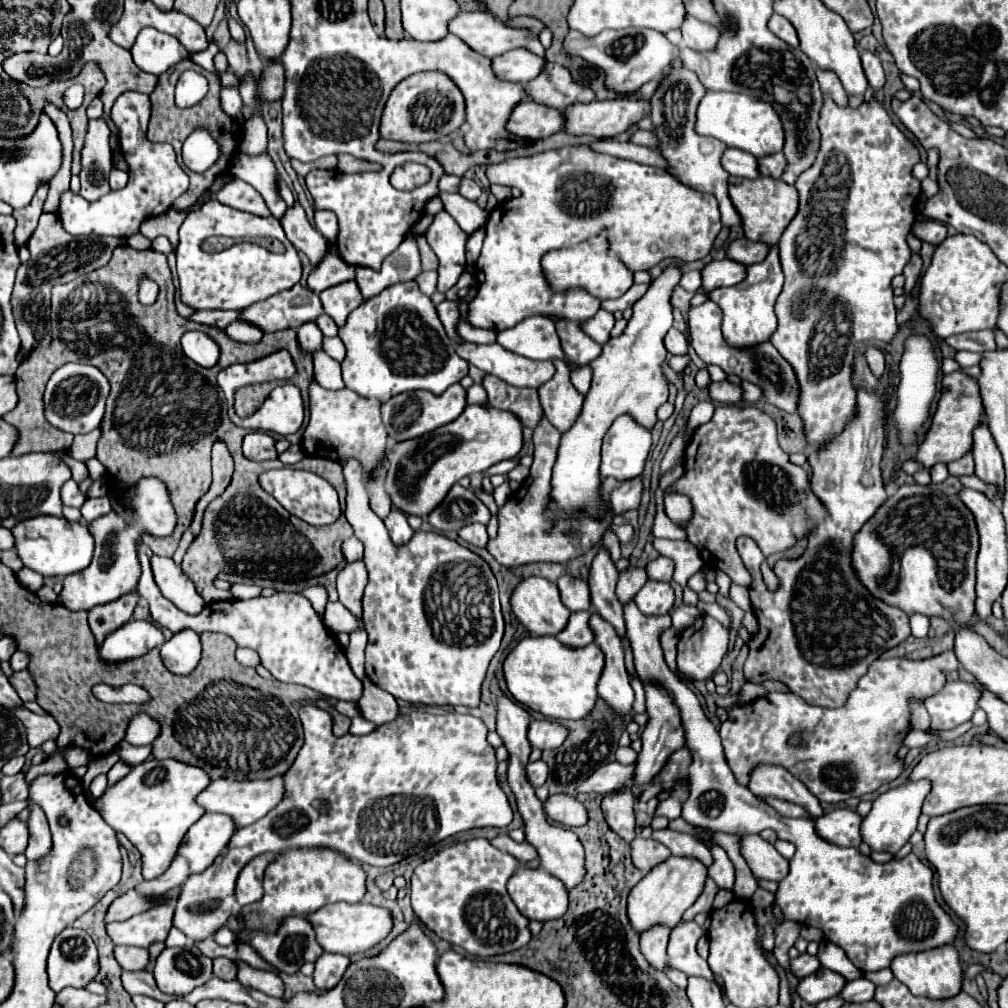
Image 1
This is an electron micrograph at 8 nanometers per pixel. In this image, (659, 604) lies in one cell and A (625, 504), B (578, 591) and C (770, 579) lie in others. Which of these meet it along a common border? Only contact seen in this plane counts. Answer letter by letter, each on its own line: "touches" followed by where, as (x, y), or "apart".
A: apart
B: apart
C: apart

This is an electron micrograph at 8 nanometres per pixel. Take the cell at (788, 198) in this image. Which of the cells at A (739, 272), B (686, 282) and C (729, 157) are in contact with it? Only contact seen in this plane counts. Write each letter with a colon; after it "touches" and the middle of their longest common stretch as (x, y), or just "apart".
A: apart
B: apart
C: touches (745, 177)

